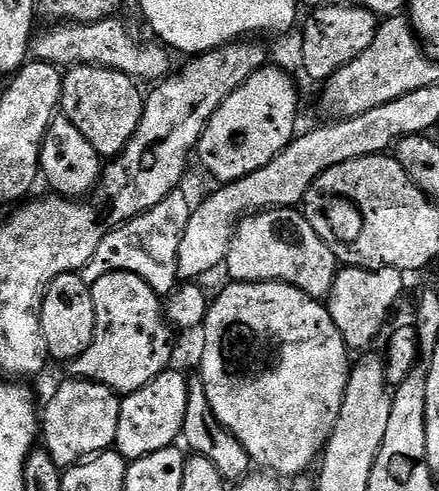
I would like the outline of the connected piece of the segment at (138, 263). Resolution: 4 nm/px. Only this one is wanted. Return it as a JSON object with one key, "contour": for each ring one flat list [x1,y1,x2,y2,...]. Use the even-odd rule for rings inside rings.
{"contour":[[176,189,170,195,162,200,156,207,152,207,146,214,140,215,136,219,123,224,120,228,111,231,110,234,102,240,101,245,94,252,94,257,90,262,80,270,80,277,91,287,94,282,102,278,107,273,128,272,138,274,140,278,147,282,152,289,161,294,171,293,178,280,177,274,177,252,179,243,182,242,182,235,185,234,186,224,191,216,191,203,188,204,188,198,181,189]]}

